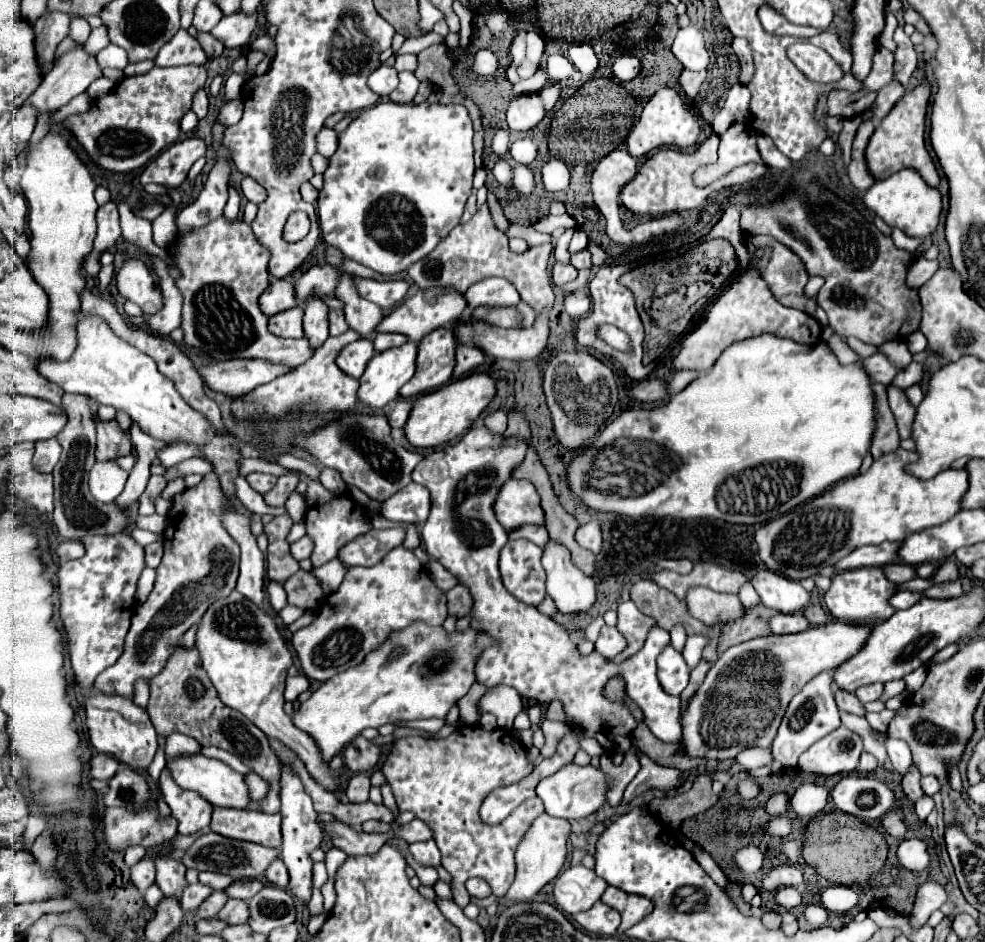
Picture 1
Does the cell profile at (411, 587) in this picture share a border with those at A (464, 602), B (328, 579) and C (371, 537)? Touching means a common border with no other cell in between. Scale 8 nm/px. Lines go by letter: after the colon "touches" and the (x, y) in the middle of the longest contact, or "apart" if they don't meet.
A: touches (447, 602)
B: touches (340, 583)
C: touches (377, 562)

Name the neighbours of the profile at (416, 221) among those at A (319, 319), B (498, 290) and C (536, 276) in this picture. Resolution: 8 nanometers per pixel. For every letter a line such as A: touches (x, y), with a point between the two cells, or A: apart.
A: apart
B: apart
C: touches (432, 249)

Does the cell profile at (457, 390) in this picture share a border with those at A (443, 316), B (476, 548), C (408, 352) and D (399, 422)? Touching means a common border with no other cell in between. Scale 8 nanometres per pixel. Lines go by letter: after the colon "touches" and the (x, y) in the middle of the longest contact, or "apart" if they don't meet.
A: apart
B: touches (456, 439)
C: apart
D: touches (409, 414)

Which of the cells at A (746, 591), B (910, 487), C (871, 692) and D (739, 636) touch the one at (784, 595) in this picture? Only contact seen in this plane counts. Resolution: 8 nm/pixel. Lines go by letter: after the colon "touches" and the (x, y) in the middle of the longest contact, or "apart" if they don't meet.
A: touches (756, 591)
B: touches (782, 574)
C: apart
D: touches (770, 607)

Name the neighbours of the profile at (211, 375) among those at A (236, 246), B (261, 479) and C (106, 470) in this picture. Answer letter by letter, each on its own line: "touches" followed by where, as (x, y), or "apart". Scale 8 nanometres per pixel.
A: touches (254, 358)
B: apart
C: apart

